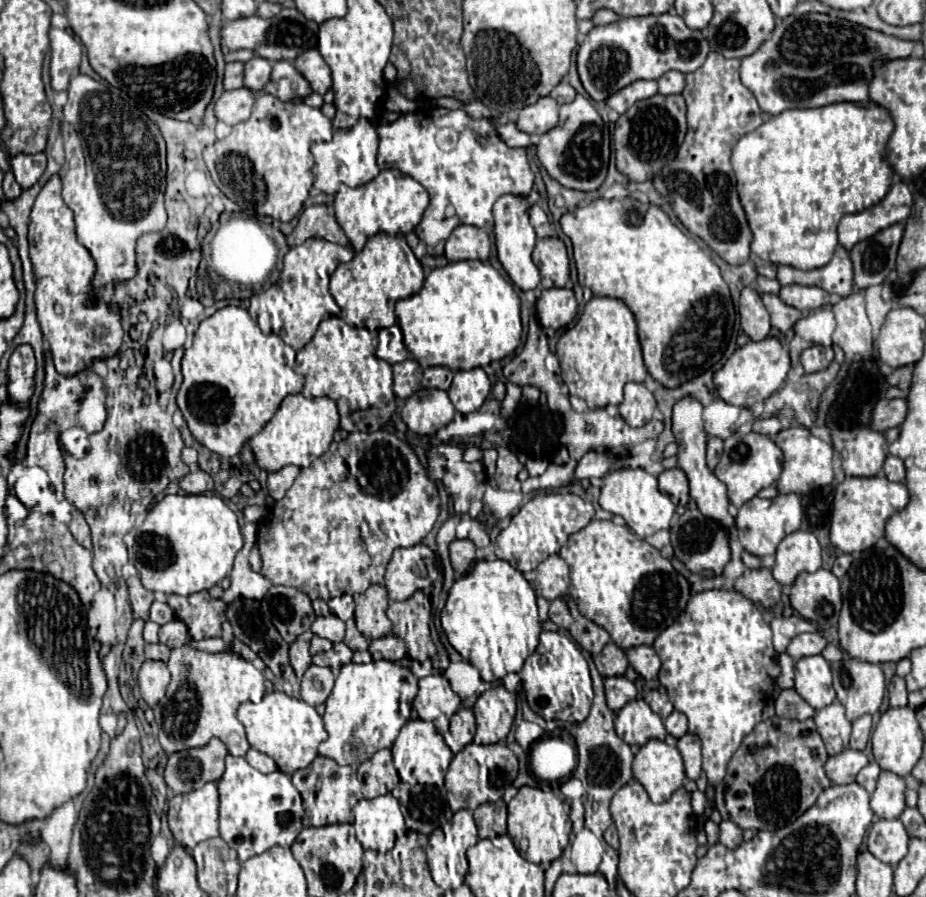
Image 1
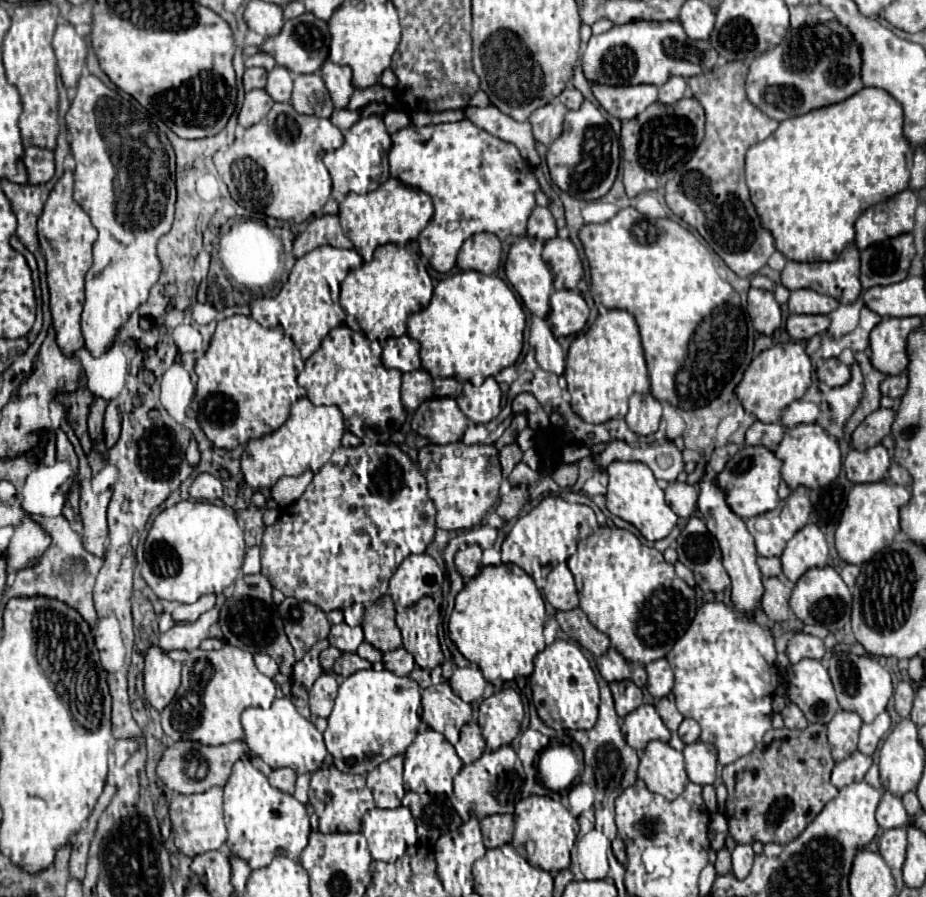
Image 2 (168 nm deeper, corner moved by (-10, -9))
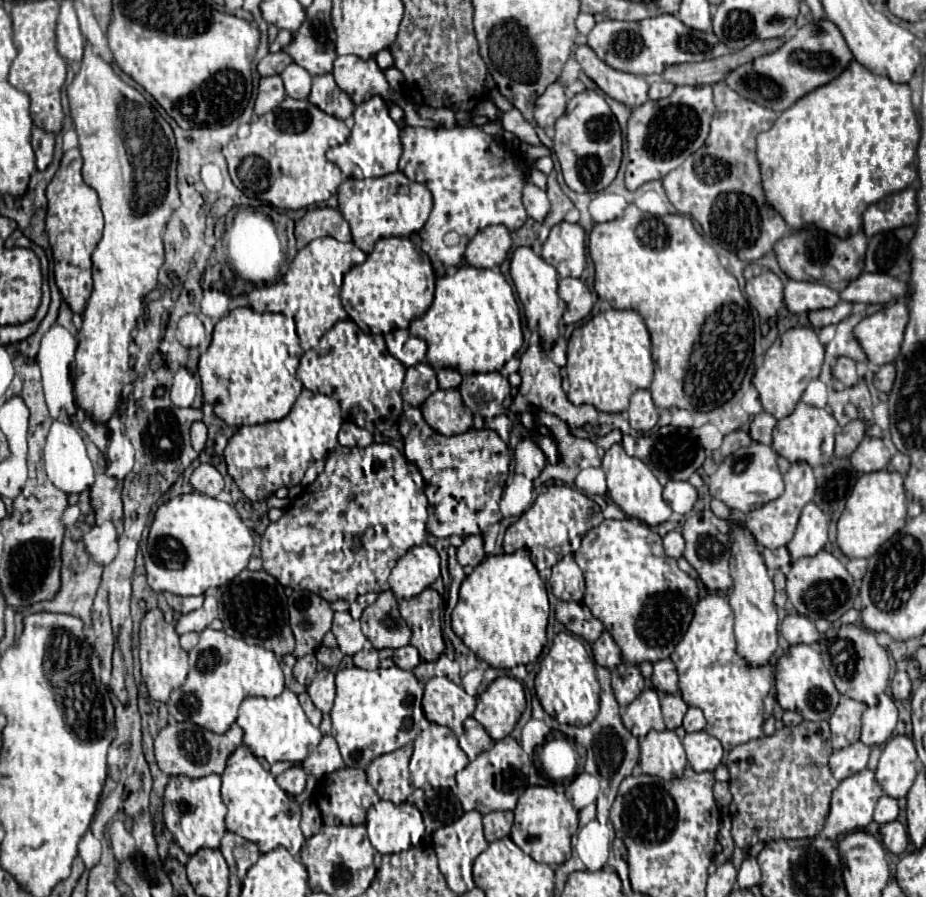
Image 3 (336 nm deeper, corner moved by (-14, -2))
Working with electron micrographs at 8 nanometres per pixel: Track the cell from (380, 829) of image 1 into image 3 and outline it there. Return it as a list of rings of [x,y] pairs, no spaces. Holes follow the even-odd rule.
[[[376,803],[368,811],[366,829],[378,853],[406,851],[418,845],[426,835],[422,814],[410,803]],[[412,835],[417,835],[417,844],[412,841]]]

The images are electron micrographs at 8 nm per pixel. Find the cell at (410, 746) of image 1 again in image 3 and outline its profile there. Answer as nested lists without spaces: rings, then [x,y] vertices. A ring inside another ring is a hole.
[[[432,723],[432,725],[430,725],[428,729],[424,729],[424,731],[416,737],[416,741],[414,741],[414,755],[412,755],[412,759],[410,759],[412,785],[414,785],[414,787],[430,785],[430,787],[434,787],[434,789],[440,787],[452,788],[456,785],[454,775],[468,765],[468,759],[472,761],[482,752],[484,751],[478,751],[478,749],[474,749],[474,747],[468,743],[468,739],[466,739],[464,733],[459,739],[456,739],[456,735],[454,735],[448,727],[442,727],[442,725]]]

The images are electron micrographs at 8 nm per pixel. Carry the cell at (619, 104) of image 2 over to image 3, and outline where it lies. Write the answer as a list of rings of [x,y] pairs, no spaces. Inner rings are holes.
[[[578,45],[574,57],[582,65],[582,71],[612,99],[626,103],[632,109],[646,103],[648,81],[644,77],[612,69],[602,59],[598,59],[598,55],[588,45]]]

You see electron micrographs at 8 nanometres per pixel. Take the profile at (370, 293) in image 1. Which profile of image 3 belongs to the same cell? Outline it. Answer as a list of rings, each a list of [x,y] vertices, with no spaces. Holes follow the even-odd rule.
[[[386,237],[374,245],[374,251],[362,265],[352,267],[344,275],[340,299],[348,317],[362,331],[384,335],[392,329],[408,329],[412,319],[426,313],[434,299],[434,281],[430,259],[408,237]]]

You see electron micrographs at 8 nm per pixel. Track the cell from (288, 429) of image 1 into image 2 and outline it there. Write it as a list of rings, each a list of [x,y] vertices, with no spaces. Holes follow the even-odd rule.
[[[308,398],[292,404],[288,420],[272,434],[250,440],[242,454],[242,470],[246,484],[254,490],[272,488],[282,476],[300,476],[306,470],[318,472],[340,446],[344,434],[344,418],[336,406],[314,406]]]

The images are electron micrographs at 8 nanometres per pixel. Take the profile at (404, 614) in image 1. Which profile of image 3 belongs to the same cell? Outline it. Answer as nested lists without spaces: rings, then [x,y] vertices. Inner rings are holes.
[[[432,587],[424,589],[414,599],[400,601],[400,615],[412,629],[412,641],[424,661],[436,661],[444,651],[441,609],[444,600]]]

